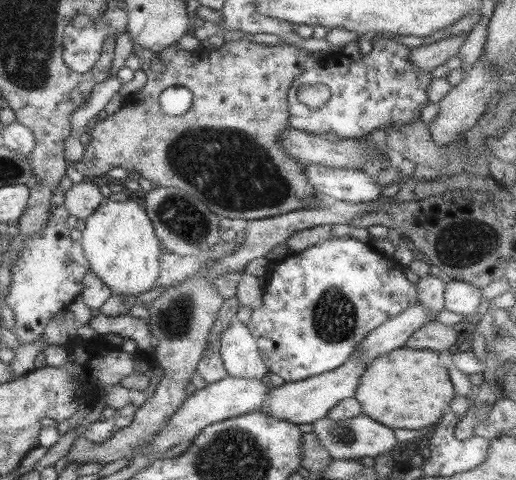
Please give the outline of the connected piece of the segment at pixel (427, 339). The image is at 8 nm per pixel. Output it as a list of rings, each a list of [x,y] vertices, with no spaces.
[[[436,320],[424,323],[418,327],[403,344],[403,347],[411,350],[430,350],[438,354],[449,351],[456,341],[458,332],[453,326],[444,325]]]

